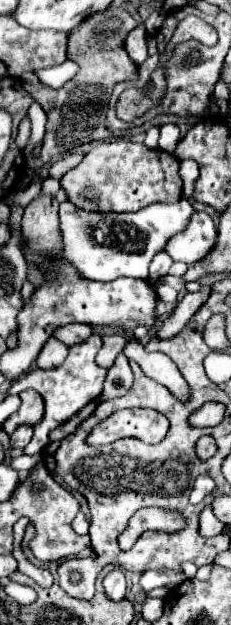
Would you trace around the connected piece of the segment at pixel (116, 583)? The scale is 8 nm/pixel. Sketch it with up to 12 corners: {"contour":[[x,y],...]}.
{"contour":[[113,569],[113,577],[103,579],[109,599],[125,597],[125,575]]}

